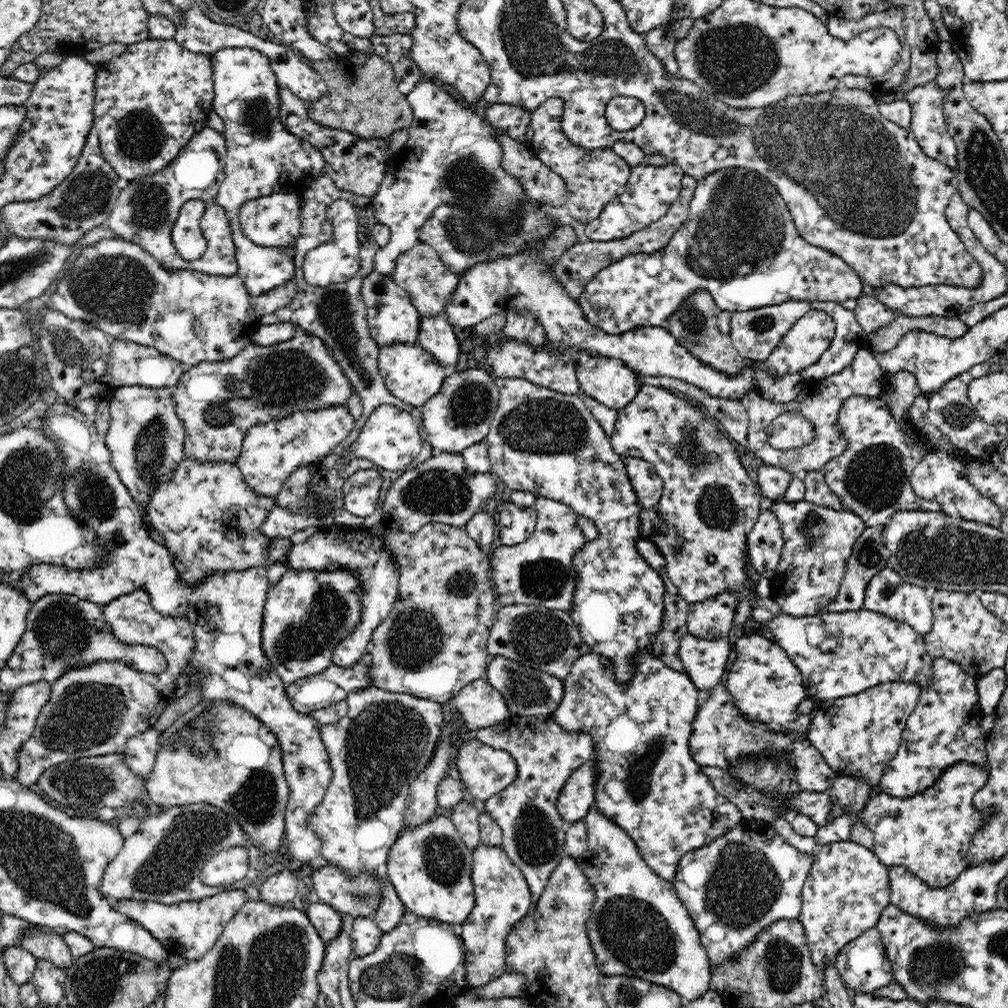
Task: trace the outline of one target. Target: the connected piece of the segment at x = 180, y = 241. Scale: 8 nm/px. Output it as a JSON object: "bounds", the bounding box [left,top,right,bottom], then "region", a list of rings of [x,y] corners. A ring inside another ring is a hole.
{"bounds":[171,201,207,261],"region":[[[186,201],[176,222],[171,226],[171,239],[177,253],[188,261],[198,260],[207,249],[207,240],[199,225],[205,211],[205,202]]]}

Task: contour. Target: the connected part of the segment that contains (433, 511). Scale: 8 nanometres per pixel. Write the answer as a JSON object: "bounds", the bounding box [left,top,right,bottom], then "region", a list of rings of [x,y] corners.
{"bounds":[380,452,496,533],"region":[[[435,452],[428,460],[420,463],[412,470],[404,470],[392,482],[382,503],[383,517],[380,524],[387,530],[400,530],[413,533],[421,526],[432,522],[453,527],[465,527],[468,520],[484,509],[486,500],[491,499],[496,492],[496,478],[490,473],[476,473],[469,471],[460,453]]]}

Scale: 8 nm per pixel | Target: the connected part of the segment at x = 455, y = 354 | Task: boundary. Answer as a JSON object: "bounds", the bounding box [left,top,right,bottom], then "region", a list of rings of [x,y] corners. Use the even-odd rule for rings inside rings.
{"bounds":[417,316,460,370],"region":[[[422,316],[417,343],[441,366],[451,370],[458,362],[460,347],[453,326],[445,316]]]}

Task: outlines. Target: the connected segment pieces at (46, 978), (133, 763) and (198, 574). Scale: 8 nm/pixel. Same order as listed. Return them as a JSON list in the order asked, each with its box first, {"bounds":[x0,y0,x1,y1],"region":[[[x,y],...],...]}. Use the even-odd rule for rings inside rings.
[{"bounds":[30,960,65,1007],"region":[[[48,960],[37,962],[30,982],[34,985],[42,1007],[65,1004],[65,975],[62,969]]]},{"bounds":[120,729,160,779],"region":[[[151,729],[139,732],[129,738],[120,752],[124,753],[124,761],[133,774],[138,774],[142,779],[148,779],[155,763],[158,752],[158,736],[160,732]]]},{"bounds":[145,457,276,586],"region":[[[188,457],[176,464],[172,480],[156,486],[145,510],[149,527],[158,530],[164,538],[163,545],[174,557],[174,568],[179,577],[189,586],[194,586],[202,584],[208,576],[217,573],[248,571],[265,566],[270,537],[260,531],[260,526],[266,522],[266,516],[274,506],[276,498],[264,497],[248,486],[236,463],[198,463],[196,459]]]}]

